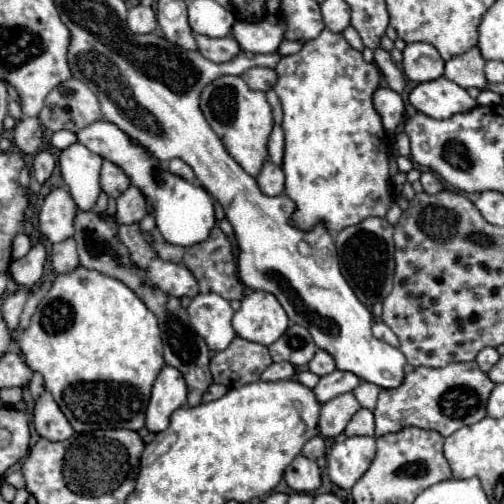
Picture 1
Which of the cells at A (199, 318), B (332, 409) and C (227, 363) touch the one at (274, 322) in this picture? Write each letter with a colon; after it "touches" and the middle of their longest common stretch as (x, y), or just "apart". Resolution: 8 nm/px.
A: touches (232, 325)
B: apart
C: touches (253, 341)

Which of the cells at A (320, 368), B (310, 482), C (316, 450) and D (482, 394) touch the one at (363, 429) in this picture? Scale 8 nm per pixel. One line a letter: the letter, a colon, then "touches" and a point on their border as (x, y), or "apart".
A: apart
B: apart
C: apart
D: touches (374, 423)

